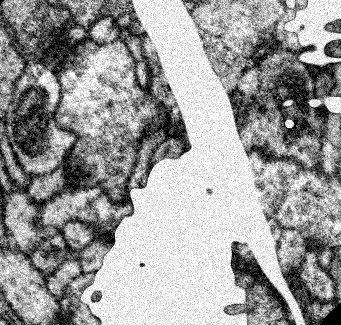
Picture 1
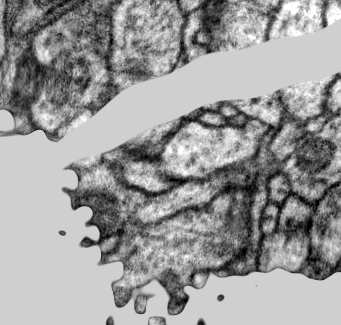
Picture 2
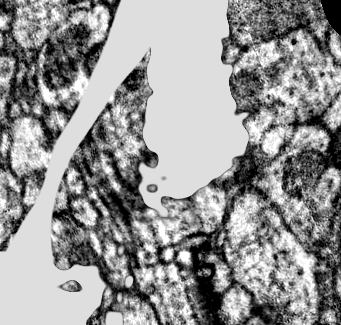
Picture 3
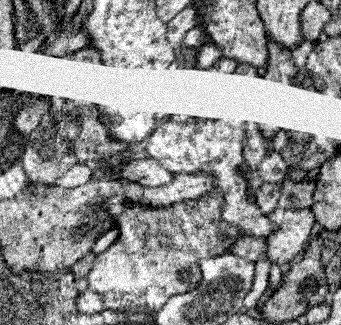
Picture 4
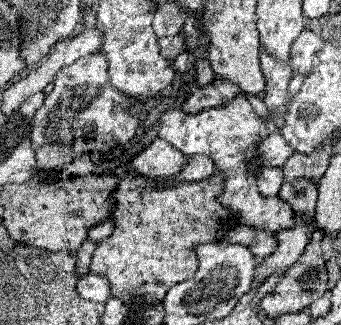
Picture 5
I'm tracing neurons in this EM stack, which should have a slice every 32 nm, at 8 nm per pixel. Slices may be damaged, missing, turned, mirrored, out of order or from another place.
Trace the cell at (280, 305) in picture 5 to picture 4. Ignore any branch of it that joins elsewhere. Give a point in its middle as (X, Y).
(304, 286)

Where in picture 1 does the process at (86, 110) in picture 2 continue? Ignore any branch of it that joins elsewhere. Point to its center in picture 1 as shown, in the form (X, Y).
(248, 85)

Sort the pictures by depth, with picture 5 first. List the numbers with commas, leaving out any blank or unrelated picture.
5, 1, 4, 3, 2

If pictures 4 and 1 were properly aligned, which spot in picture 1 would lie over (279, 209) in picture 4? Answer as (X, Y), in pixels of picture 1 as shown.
(56, 235)

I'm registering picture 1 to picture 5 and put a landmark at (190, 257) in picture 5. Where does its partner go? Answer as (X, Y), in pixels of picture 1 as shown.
(74, 122)

